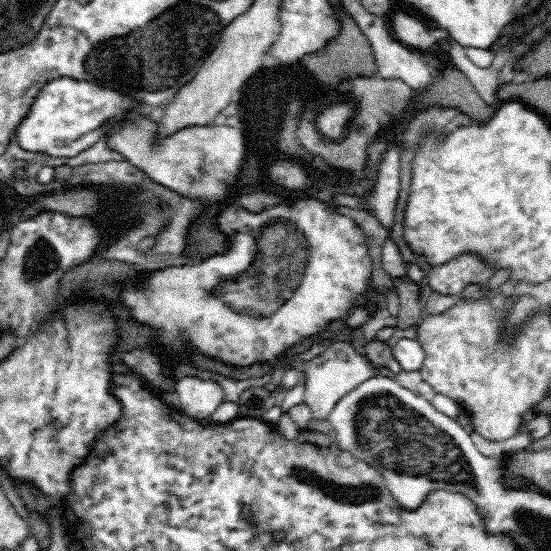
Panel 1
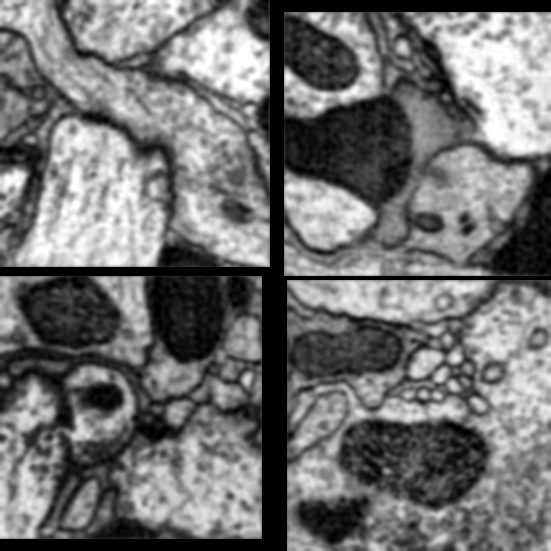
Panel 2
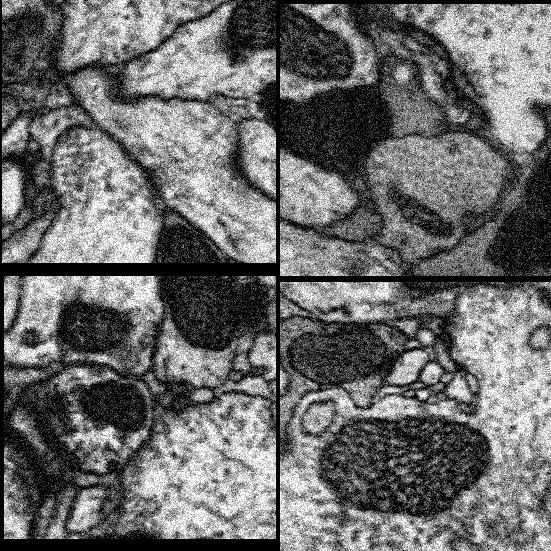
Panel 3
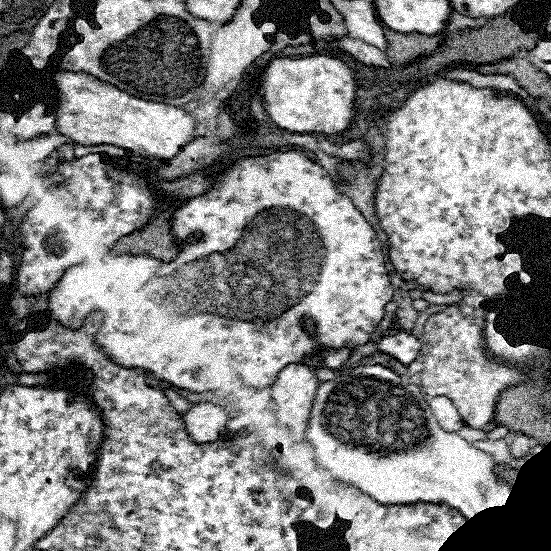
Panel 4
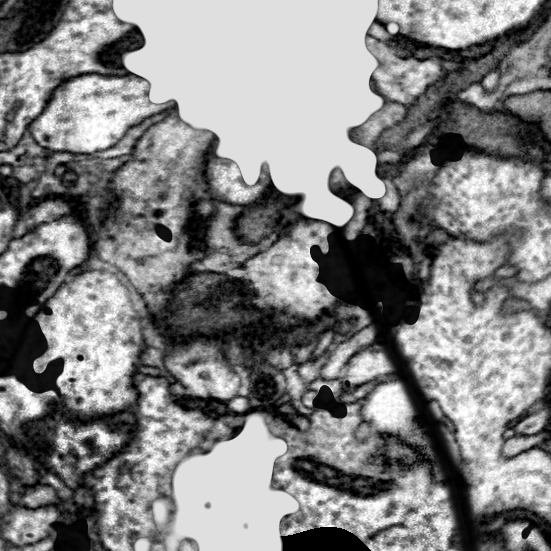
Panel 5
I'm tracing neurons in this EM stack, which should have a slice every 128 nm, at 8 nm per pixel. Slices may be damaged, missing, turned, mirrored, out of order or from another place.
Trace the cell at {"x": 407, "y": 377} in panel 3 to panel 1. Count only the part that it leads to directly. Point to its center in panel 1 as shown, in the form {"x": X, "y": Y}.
{"x": 329, "y": 379}

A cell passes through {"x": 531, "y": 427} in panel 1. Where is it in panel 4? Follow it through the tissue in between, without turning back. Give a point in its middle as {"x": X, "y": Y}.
{"x": 522, "y": 444}

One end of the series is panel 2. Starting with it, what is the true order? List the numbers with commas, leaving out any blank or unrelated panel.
2, 3, 5, 1, 4

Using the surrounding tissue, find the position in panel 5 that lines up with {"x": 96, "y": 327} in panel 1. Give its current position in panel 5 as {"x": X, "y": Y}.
{"x": 106, "y": 323}

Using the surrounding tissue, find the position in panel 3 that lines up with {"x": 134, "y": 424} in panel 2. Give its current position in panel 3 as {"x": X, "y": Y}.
{"x": 152, "y": 425}

